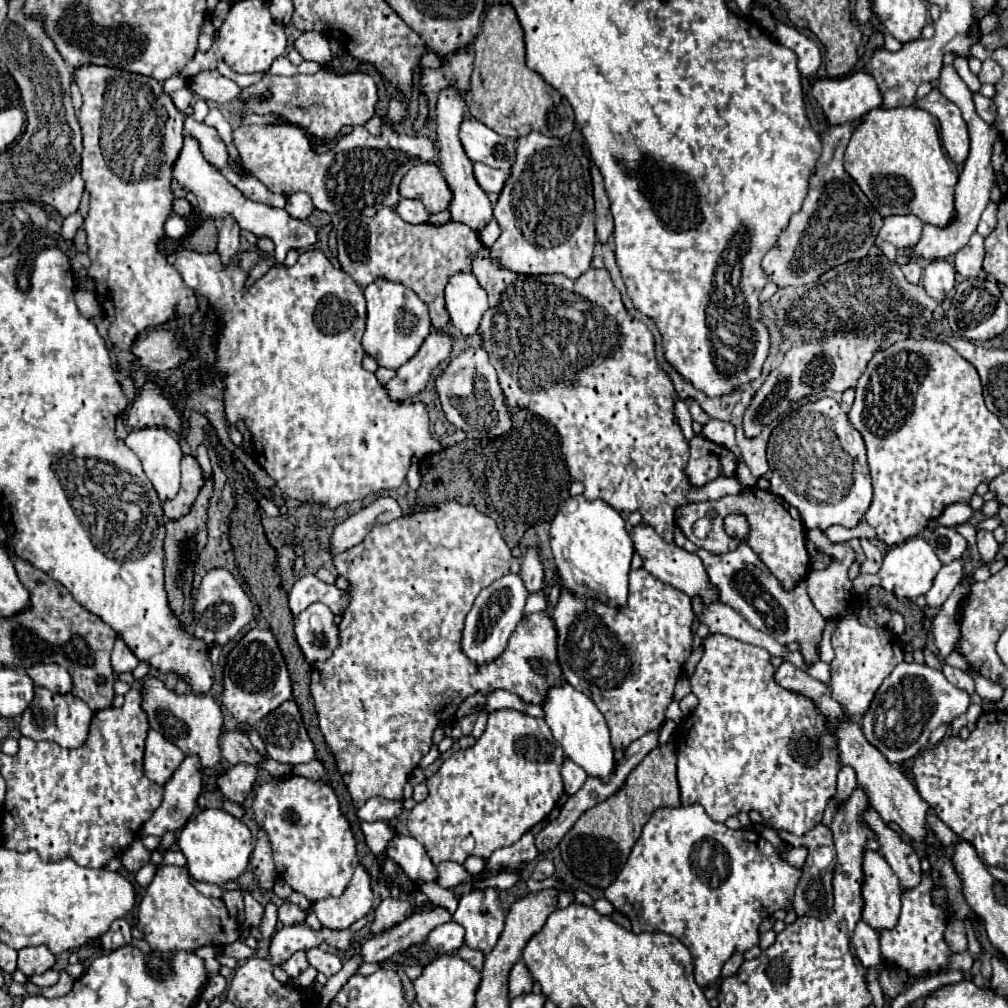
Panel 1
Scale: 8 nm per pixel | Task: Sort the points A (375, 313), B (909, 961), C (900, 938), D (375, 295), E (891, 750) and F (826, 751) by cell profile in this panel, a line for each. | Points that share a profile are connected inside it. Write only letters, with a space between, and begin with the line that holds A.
A D
B C
E
F

